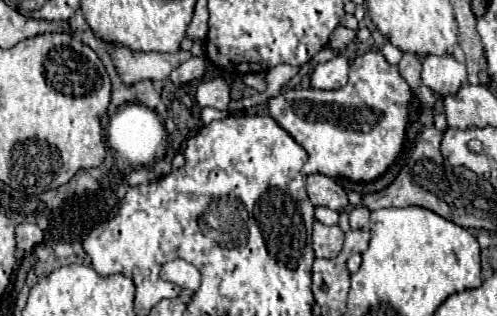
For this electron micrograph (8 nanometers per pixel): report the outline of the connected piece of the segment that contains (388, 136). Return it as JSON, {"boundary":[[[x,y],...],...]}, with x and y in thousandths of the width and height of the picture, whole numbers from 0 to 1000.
{"boundary":[[[742,161],[710,187],[702,206],[702,263],[682,288],[642,282],[577,282],[541,313],[541,364],[618,478],[622,503],[610,547],[650,547],[658,560],[698,560],[706,573],[755,573],[799,503],[815,440],[819,332],[831,307],[827,275],[807,244],[803,212],[787,206],[767,161]]]}

